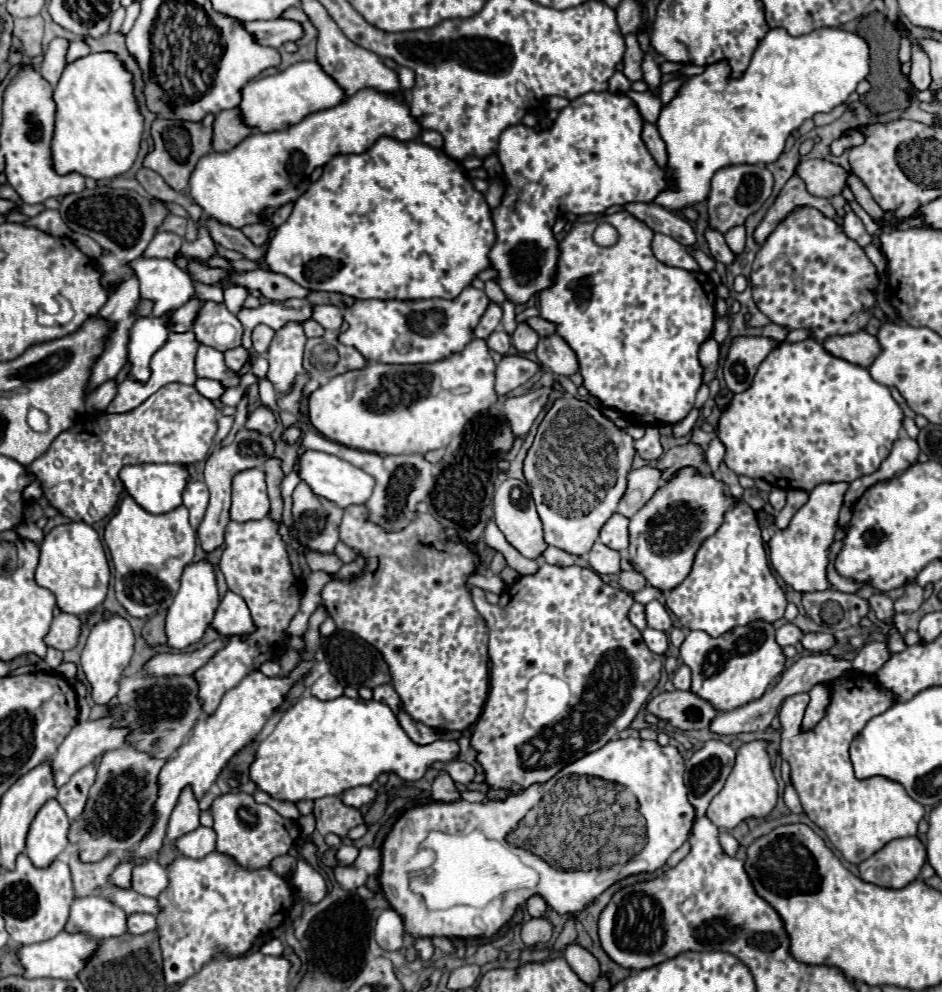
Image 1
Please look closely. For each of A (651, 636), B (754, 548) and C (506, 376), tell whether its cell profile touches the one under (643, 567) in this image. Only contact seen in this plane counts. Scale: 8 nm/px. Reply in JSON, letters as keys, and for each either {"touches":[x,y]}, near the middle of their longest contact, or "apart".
{"A":"apart","B":{"touches":[699,547]},"C":"apart"}

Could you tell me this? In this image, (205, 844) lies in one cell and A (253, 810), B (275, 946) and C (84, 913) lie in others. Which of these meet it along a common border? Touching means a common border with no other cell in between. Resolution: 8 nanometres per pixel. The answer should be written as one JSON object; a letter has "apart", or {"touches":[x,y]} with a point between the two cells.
{"A":{"touches":[215,838]},"B":"apart","C":"apart"}

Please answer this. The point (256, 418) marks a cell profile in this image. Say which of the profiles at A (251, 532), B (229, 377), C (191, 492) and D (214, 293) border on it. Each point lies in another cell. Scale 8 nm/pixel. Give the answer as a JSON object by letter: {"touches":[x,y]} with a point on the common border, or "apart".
{"A":"apart","B":"apart","C":"apart","D":"apart"}

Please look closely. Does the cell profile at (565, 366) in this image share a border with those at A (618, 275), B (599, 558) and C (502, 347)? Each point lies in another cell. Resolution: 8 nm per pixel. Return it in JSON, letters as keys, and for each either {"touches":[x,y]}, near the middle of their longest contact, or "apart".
{"A":{"touches":[570,349]},"B":"apart","C":"apart"}

